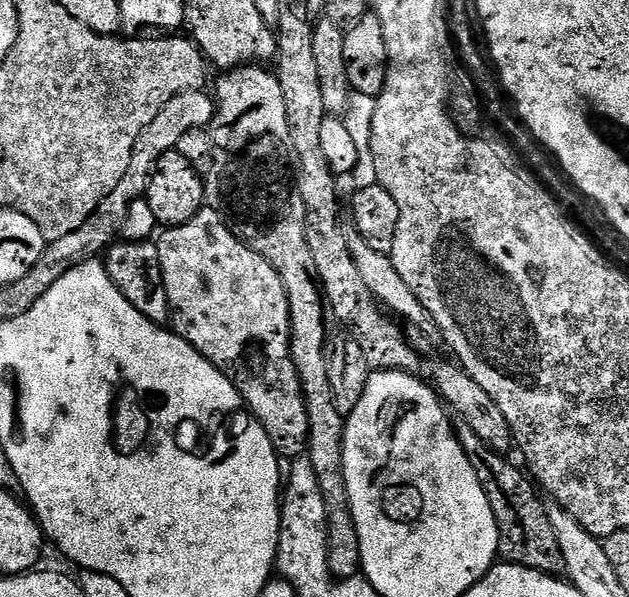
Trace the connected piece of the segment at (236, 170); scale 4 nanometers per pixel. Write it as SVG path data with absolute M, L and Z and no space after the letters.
M251 64L221 75L212 123L216 148L220 148L220 172L205 179L206 197L230 229L272 264L286 288L292 325L290 352L302 381L310 416L308 457L320 480L330 515L330 573L335 579L345 580L362 574L362 556L360 536L346 491L343 450L346 418L344 410L342 414L338 407L335 375L334 378L330 375L332 318L322 292L316 260L312 260L312 248L308 248L304 196L300 196L298 157L288 128L284 88L277 73L270 71L269 74L266 70L269 69Z

